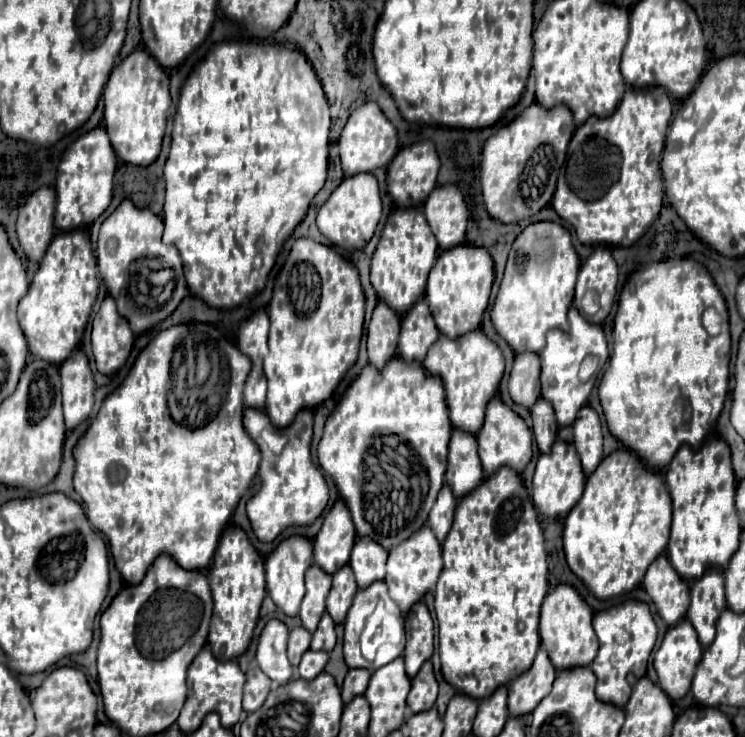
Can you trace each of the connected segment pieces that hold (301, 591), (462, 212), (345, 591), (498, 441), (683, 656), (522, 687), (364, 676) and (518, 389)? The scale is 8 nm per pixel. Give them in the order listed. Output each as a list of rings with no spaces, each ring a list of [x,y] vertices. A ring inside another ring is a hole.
[[[291,536],[283,540],[265,560],[265,572],[267,572],[267,592],[277,608],[281,608],[287,616],[299,614],[299,604],[305,596],[305,582],[303,576],[307,568],[313,564],[313,544],[307,538]]]
[[[453,184],[439,186],[423,204],[423,214],[437,238],[441,250],[449,250],[465,242],[467,206],[463,194]]]
[[[343,566],[333,574],[333,588],[327,596],[327,612],[331,614],[335,624],[341,624],[345,620],[355,592],[357,592],[355,576],[349,566]]]
[[[493,398],[489,402],[487,414],[485,414],[485,424],[483,424],[481,432],[477,434],[477,442],[479,442],[479,458],[483,464],[483,472],[487,476],[495,474],[503,466],[521,474],[533,456],[533,452],[531,452],[531,430],[509,406],[505,406],[501,402],[501,398]]]
[[[687,618],[667,630],[661,648],[655,652],[653,666],[657,670],[661,690],[671,700],[679,700],[689,692],[701,654],[703,648]]]
[[[541,646],[533,666],[519,678],[515,678],[509,684],[509,712],[513,718],[521,718],[531,714],[537,704],[551,692],[553,680],[555,680],[555,668],[545,652],[545,648]]]
[[[349,670],[349,674],[345,676],[343,682],[343,702],[349,704],[355,696],[363,696],[367,690],[371,674],[363,672],[363,670]]]
[[[525,352],[515,356],[511,378],[509,378],[509,394],[515,404],[531,408],[539,396],[539,356]]]

